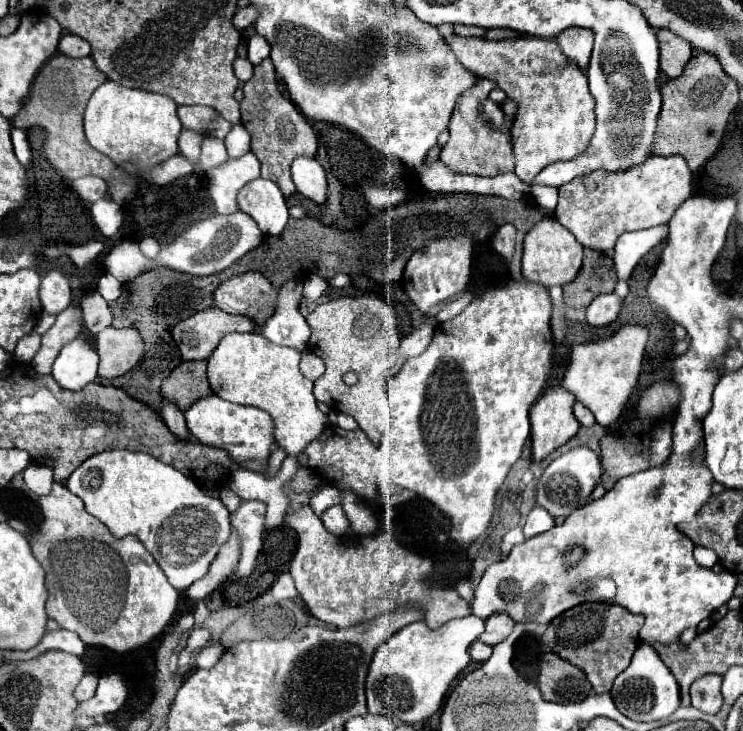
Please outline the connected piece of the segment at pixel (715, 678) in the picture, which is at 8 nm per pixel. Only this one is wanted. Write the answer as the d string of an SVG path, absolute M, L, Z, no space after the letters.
M706 674L706 676L698 678L690 688L692 706L706 714L716 714L722 706L720 682L722 682L722 676L718 676L718 674Z

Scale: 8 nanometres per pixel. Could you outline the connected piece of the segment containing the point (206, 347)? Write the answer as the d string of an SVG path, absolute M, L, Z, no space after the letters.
M208 308L178 322L172 338L184 360L206 360L224 334L252 332L254 322L246 316L230 316L220 308Z

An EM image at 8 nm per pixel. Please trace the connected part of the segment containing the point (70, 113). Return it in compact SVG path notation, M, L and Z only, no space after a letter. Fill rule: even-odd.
M62 54L52 56L34 78L28 102L12 118L12 124L16 128L28 130L30 126L40 126L46 132L44 156L50 162L50 166L58 170L58 174L64 176L66 180L74 180L84 174L108 178L110 170L114 168L114 162L110 158L106 158L102 152L98 152L96 148L88 144L84 136L84 128L82 128L86 102L90 94L104 82L106 82L106 76L94 66L90 56L84 56L84 58L68 58ZM44 70L46 70L46 94L44 94ZM44 102L46 102L46 108L44 108Z

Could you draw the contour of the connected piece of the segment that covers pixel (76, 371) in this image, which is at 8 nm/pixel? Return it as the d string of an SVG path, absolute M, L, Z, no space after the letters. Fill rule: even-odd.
M80 334L76 340L72 340L60 350L52 366L52 376L60 386L68 390L82 390L86 384L96 380L96 370L98 354L90 346L86 336Z

